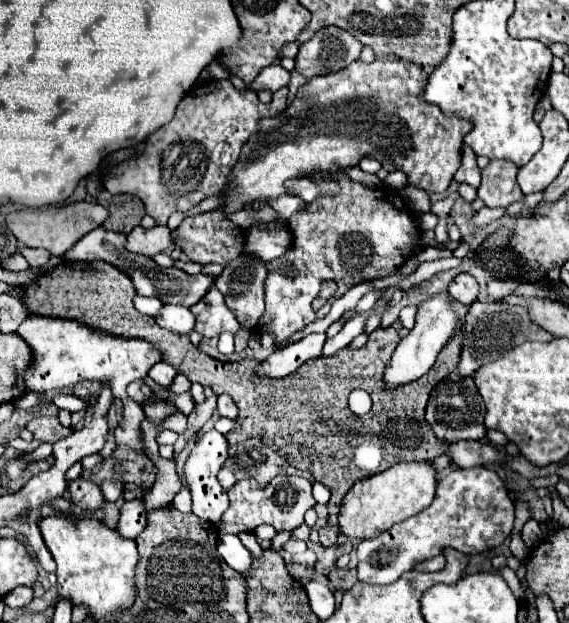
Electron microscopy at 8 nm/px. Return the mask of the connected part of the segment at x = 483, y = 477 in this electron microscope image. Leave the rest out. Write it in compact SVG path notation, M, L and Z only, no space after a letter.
M475 466L475 468L457 468L451 474L447 474L445 478L439 480L437 484L437 496L433 500L433 504L429 508L425 508L423 512L407 518L405 522L399 522L395 526L391 526L389 530L385 530L383 534L363 540L357 546L357 558L359 558L359 570L357 570L357 578L361 582L369 582L369 584L391 584L395 582L403 572L411 570L415 562L427 560L435 554L441 554L443 546L451 546L463 554L481 554L485 550L491 550L495 546L499 546L513 530L513 520L515 520L515 506L513 500L509 498L501 478L483 466Z

